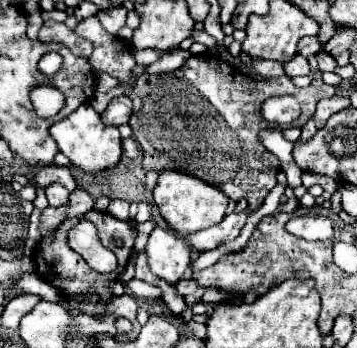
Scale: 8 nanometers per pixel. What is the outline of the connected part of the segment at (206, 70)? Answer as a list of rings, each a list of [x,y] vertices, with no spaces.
[[[97,17],[81,21],[75,33],[95,45],[89,63],[97,75],[107,73],[119,79],[119,83],[131,83],[127,93],[133,101],[129,125],[133,129],[133,139],[143,149],[145,169],[179,169],[197,175],[207,183],[217,183],[217,187],[233,201],[247,199],[253,209],[257,209],[277,185],[275,177],[279,169],[279,159],[259,143],[261,131],[271,129],[261,117],[263,101],[285,93],[295,95],[299,101],[309,101],[309,105],[303,105],[303,113],[309,111],[309,115],[313,115],[319,99],[337,93],[333,85],[325,85],[321,79],[313,79],[311,85],[303,89],[295,87],[287,75],[257,81],[243,75],[235,65],[207,53],[191,55],[181,69],[169,71],[169,79],[167,75],[133,77],[131,69],[135,57],[129,43],[107,33]]]

